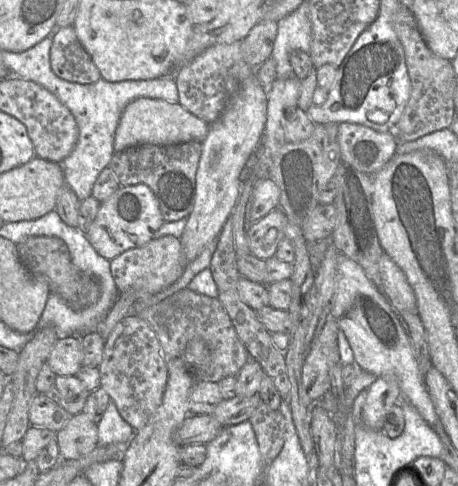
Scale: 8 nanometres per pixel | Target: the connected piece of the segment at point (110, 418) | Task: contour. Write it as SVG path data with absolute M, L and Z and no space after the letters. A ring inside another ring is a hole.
M110 401L98 426L98 445L130 442L135 430L121 417L116 405Z

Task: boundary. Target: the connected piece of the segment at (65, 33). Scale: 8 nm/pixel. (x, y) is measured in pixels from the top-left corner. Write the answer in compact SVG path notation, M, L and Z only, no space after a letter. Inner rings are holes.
M73 25L56 28L51 36L50 65L56 76L80 84L92 84L101 78Z

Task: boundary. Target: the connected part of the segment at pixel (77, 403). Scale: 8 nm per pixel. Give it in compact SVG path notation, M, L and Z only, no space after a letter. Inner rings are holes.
M57 376L53 387L43 395L74 416L83 411L89 394L76 376Z

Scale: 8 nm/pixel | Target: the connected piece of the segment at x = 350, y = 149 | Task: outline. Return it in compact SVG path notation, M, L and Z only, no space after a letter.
M338 124L341 162L369 175L375 174L395 155L398 140L394 131L377 132L361 124Z

